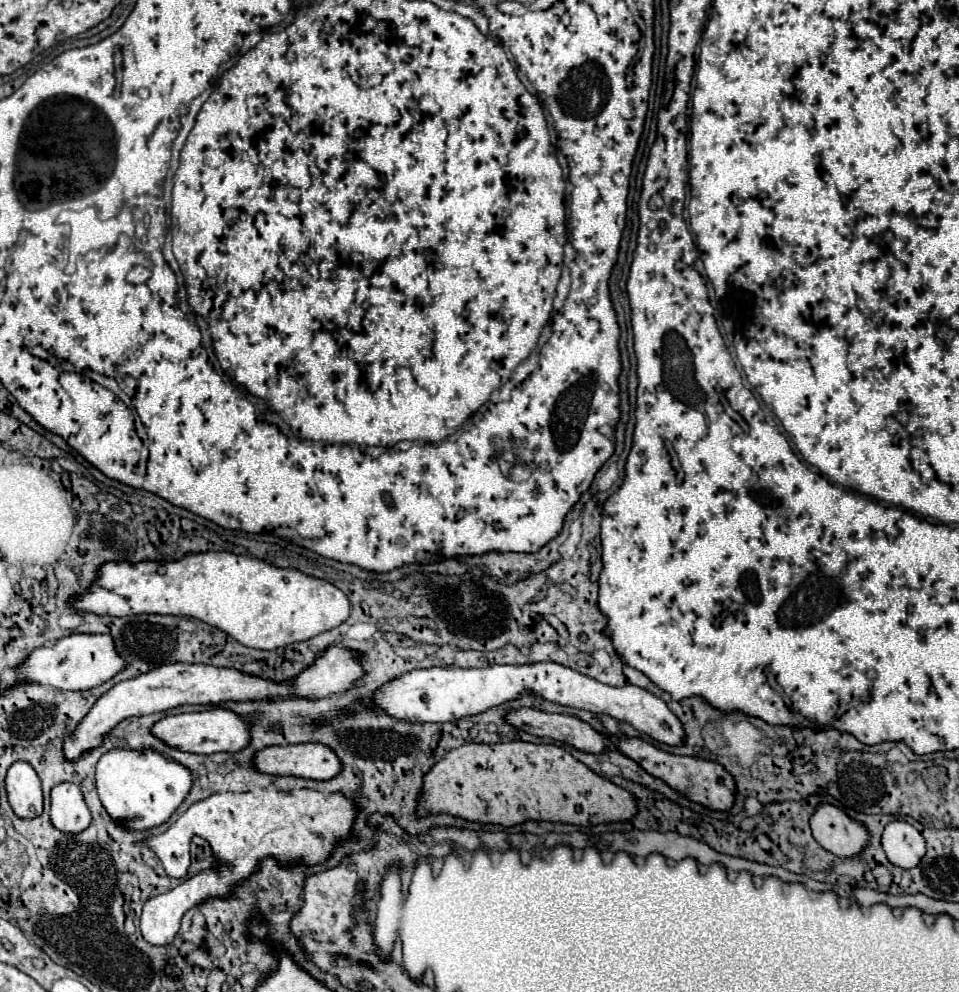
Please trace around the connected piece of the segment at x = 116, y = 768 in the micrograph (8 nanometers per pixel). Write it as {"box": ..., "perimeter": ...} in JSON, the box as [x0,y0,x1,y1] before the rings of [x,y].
{"box":[96,749,194,831],"perimeter":[[[110,749],[96,765],[96,787],[102,805],[114,821],[126,823],[126,827],[134,831],[158,827],[168,821],[192,789],[192,781],[194,777],[188,767],[154,749]]]}

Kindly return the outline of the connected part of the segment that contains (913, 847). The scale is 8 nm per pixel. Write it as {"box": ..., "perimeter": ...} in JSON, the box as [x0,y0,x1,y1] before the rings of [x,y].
{"box":[882,821,926,869],"perimeter":[[[892,821],[882,833],[882,849],[888,861],[902,869],[912,869],[926,853],[924,837],[906,821]]]}

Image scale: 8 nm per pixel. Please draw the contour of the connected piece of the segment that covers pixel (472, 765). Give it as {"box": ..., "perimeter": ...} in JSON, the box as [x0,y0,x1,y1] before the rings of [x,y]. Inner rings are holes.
{"box":[420,741,636,827],"perimeter":[[[510,741],[510,743],[496,743],[496,745],[466,743],[450,751],[424,777],[420,811],[424,813],[426,809],[432,813],[450,813],[454,817],[462,817],[468,821],[494,823],[504,827],[512,827],[528,819],[562,821],[562,823],[586,827],[586,825],[598,825],[598,823],[610,823],[610,821],[626,821],[628,817],[632,817],[632,813],[636,813],[636,805],[632,805],[632,795],[628,791],[596,775],[562,747],[534,745],[524,741]]]}

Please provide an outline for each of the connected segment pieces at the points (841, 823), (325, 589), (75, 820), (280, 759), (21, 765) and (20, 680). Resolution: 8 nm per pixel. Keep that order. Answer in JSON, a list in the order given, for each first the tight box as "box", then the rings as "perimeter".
[{"box":[810,805,868,857],"perimeter":[[[820,805],[810,819],[812,835],[836,857],[854,857],[860,853],[860,845],[868,841],[868,833],[864,833],[864,825],[852,821],[844,811],[834,805]]]},{"box":[72,551,350,649],"perimeter":[[[204,551],[188,553],[178,561],[108,561],[98,567],[98,575],[86,595],[72,597],[72,607],[78,611],[92,611],[98,615],[140,615],[140,613],[158,613],[158,615],[186,615],[200,619],[246,647],[254,649],[280,649],[290,643],[308,641],[310,637],[334,629],[344,623],[350,615],[348,597],[332,583],[310,577],[292,567],[276,567],[266,559],[234,555],[228,551]]]},{"box":[50,781,90,833],"perimeter":[[[64,781],[52,787],[50,819],[52,825],[64,833],[80,833],[90,825],[90,809],[78,785]]]},{"box":[256,743,342,781],"perimeter":[[[322,743],[266,747],[256,753],[256,769],[268,775],[294,775],[302,779],[328,781],[342,771],[338,755]]]},{"box":[6,761,42,819],"perimeter":[[[16,761],[6,775],[6,793],[14,813],[22,819],[32,819],[42,813],[42,787],[30,763]]]},{"box":[14,635,124,691],"perimeter":[[[68,635],[56,641],[52,647],[38,647],[28,653],[26,661],[16,665],[16,681],[14,685],[50,685],[56,689],[68,691],[86,691],[102,685],[112,679],[120,669],[124,669],[124,661],[116,657],[112,637],[108,635]]]}]

